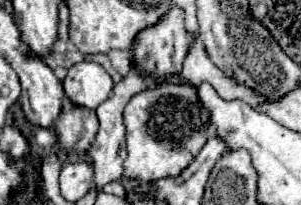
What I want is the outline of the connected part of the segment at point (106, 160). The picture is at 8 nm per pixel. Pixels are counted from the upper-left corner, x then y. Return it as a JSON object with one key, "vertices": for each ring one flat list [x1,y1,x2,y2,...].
{"vertices":[[129,70,127,78,121,80,121,84,117,84,113,88,113,96,109,100,105,100,95,112,97,112,97,118,99,118,99,130,97,130,97,136,91,144,91,150,89,150,89,156,93,158,93,164,95,164,95,184,97,186,105,186,117,178,123,176,123,162,125,162,125,124,123,124,123,108,125,104,129,102,131,96,139,94,141,90,145,90,147,86,155,84,157,80,147,76,145,72,137,74,135,70]]}

